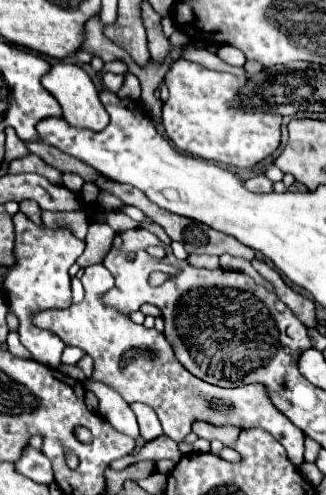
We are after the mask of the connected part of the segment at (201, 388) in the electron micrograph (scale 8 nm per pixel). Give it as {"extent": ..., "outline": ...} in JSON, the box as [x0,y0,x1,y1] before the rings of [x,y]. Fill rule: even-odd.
{"extent":[33,264,305,466],"outline":[[[103,264],[87,266],[83,284],[83,302],[73,304],[65,310],[45,310],[37,314],[37,318],[33,318],[33,324],[43,330],[51,330],[67,346],[77,346],[87,352],[95,362],[91,380],[107,384],[109,388],[119,392],[119,396],[127,404],[143,402],[151,406],[163,424],[163,434],[177,444],[183,444],[183,438],[191,434],[191,426],[197,420],[213,426],[237,426],[241,430],[263,428],[283,444],[289,460],[295,466],[301,466],[305,434],[275,408],[263,384],[219,388],[193,376],[177,360],[171,344],[161,332],[157,332],[155,328],[145,328],[143,324],[135,324],[129,316],[121,316],[117,310],[101,302],[101,294],[113,286],[113,276]]]}

